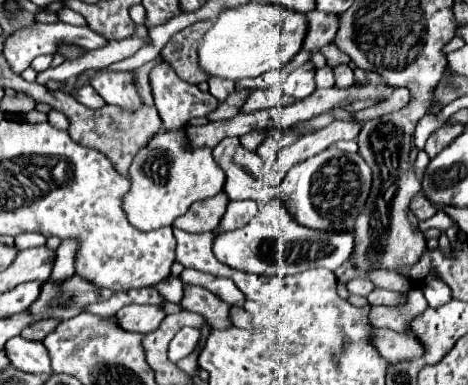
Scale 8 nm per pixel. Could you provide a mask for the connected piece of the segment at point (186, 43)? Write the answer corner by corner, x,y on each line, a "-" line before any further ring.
199,21
183,31
175,33
169,43
161,49
161,59
165,59
175,73
189,81
189,83
203,83
207,81
207,73
199,67
197,61
197,49
203,33
211,27
211,21

